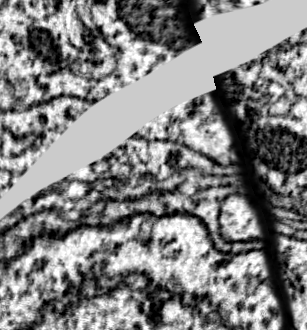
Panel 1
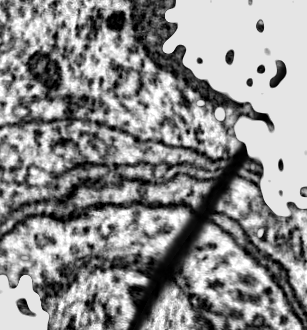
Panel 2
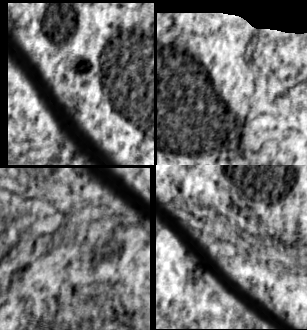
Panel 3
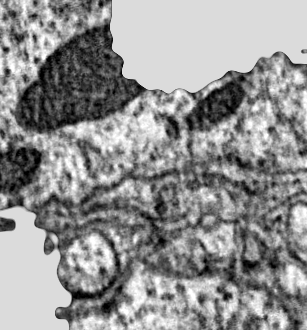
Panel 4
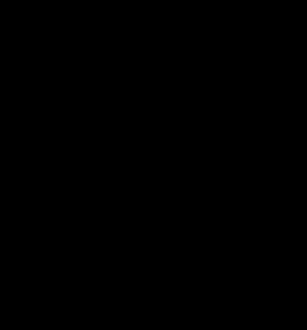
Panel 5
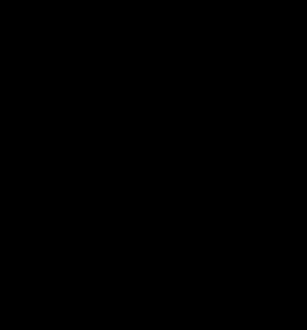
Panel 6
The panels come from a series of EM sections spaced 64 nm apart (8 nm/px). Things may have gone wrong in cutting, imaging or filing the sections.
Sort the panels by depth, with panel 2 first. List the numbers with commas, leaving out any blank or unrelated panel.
2, 1, 3, 4

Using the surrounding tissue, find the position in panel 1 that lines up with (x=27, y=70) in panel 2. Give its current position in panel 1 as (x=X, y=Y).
(x=20, y=39)

